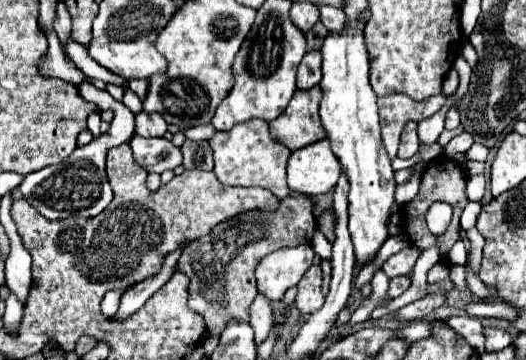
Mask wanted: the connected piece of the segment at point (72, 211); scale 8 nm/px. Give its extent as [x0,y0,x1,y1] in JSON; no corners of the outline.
[19,83,135,219]

